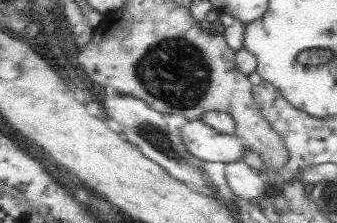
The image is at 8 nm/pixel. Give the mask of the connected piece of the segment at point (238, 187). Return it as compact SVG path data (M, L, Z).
M242 159L224 163L223 174L228 189L234 195L234 200L252 201L268 192L266 178L262 177L256 169L248 167Z

